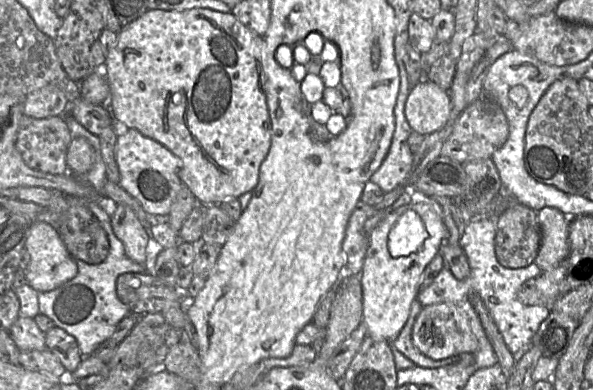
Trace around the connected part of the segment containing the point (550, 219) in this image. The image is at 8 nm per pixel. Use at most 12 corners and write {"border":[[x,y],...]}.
{"border":[[555,207],[538,211],[542,272],[569,254],[570,218]]}

